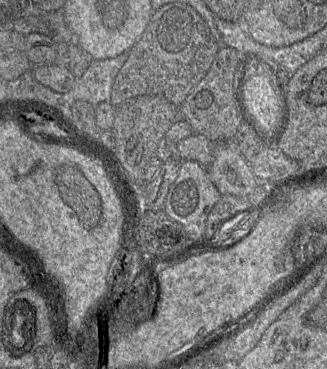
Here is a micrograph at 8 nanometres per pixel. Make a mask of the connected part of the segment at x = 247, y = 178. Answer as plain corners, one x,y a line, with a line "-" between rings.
234,140
215,144
214,160
206,170
221,195
244,197
259,185

